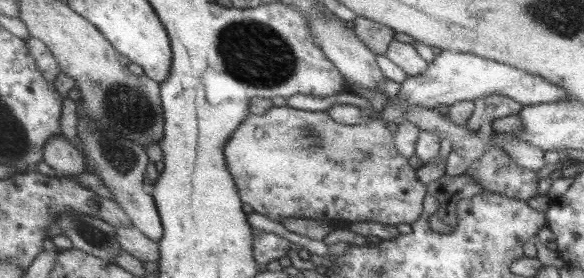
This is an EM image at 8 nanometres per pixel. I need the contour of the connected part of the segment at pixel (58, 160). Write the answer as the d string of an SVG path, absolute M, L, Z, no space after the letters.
M63 134L48 140L44 149L44 161L63 175L78 175L87 171L85 154Z

